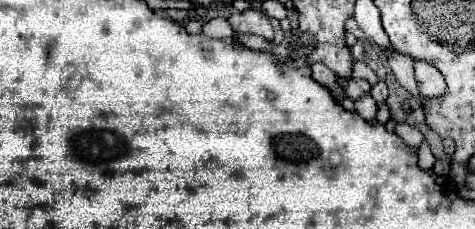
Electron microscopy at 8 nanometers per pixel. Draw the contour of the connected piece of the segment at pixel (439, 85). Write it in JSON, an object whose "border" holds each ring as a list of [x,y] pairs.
{"border":[[[415,61],[415,79],[421,95],[427,99],[441,99],[447,91],[443,75],[425,61]]]}

